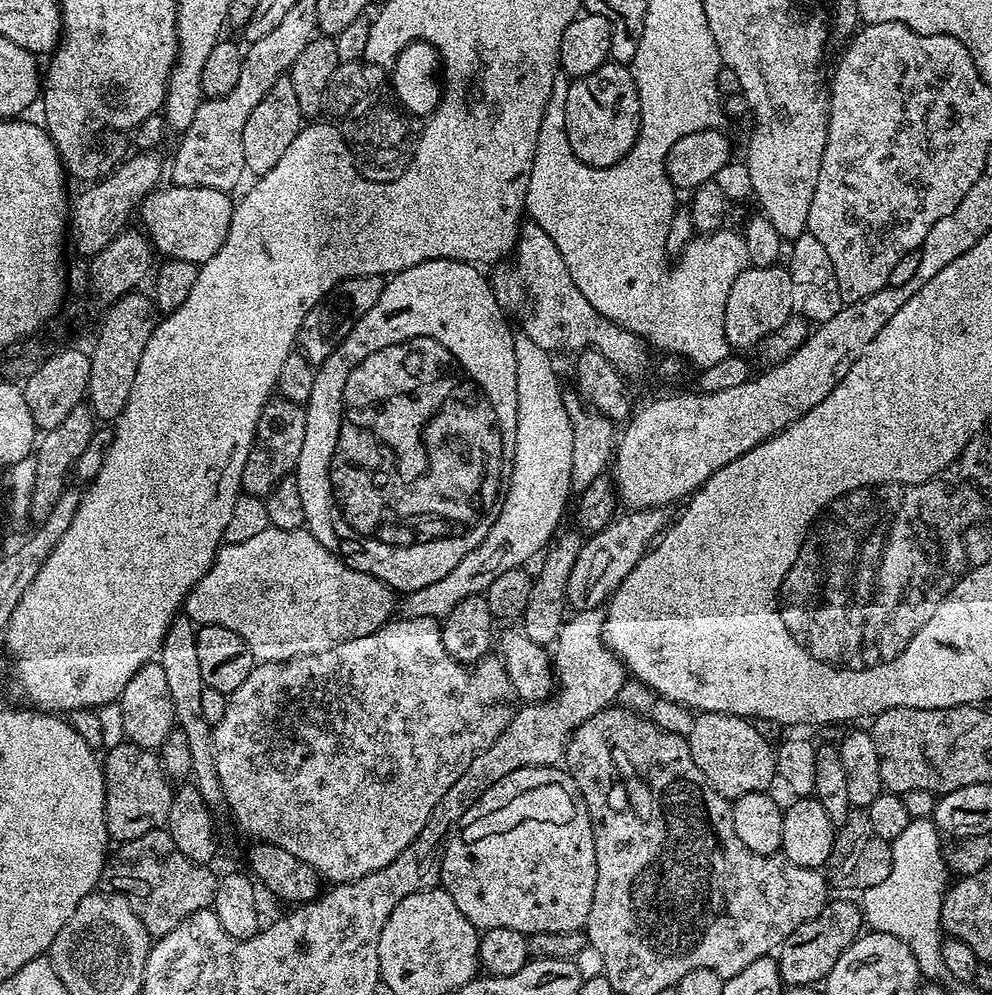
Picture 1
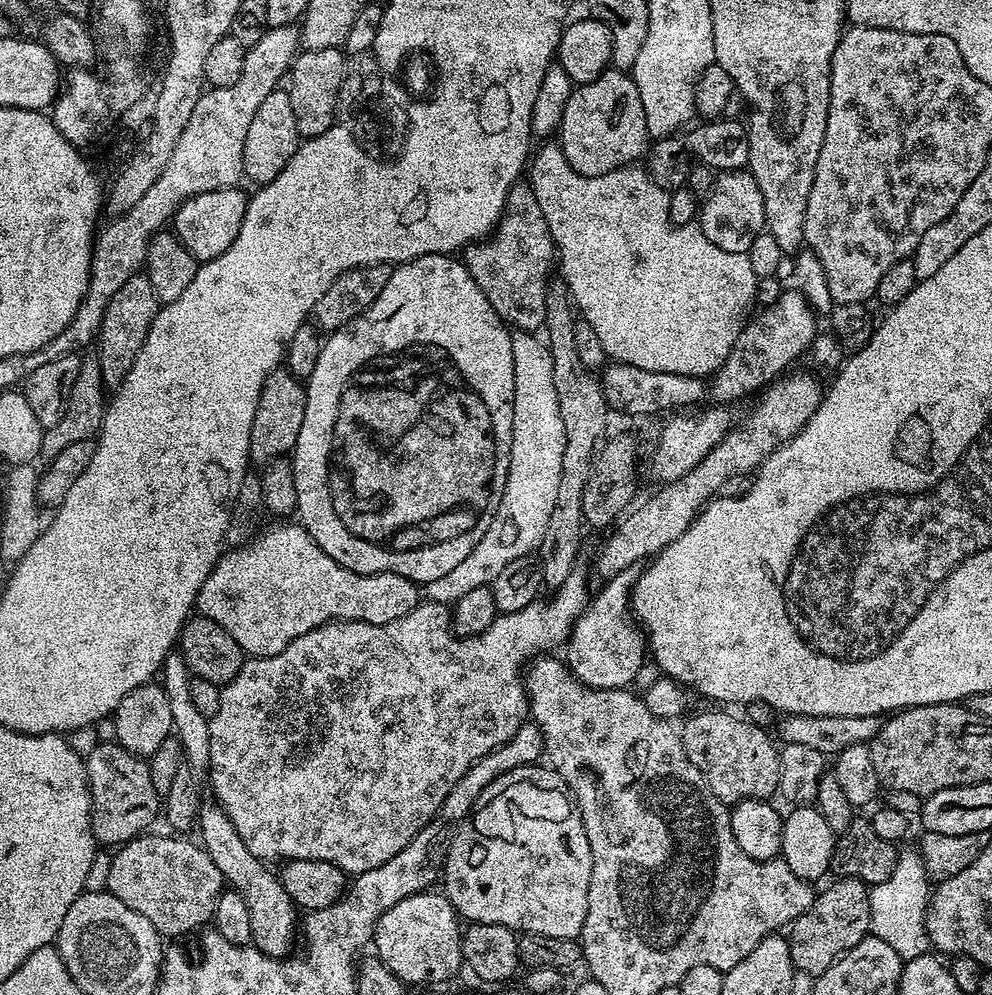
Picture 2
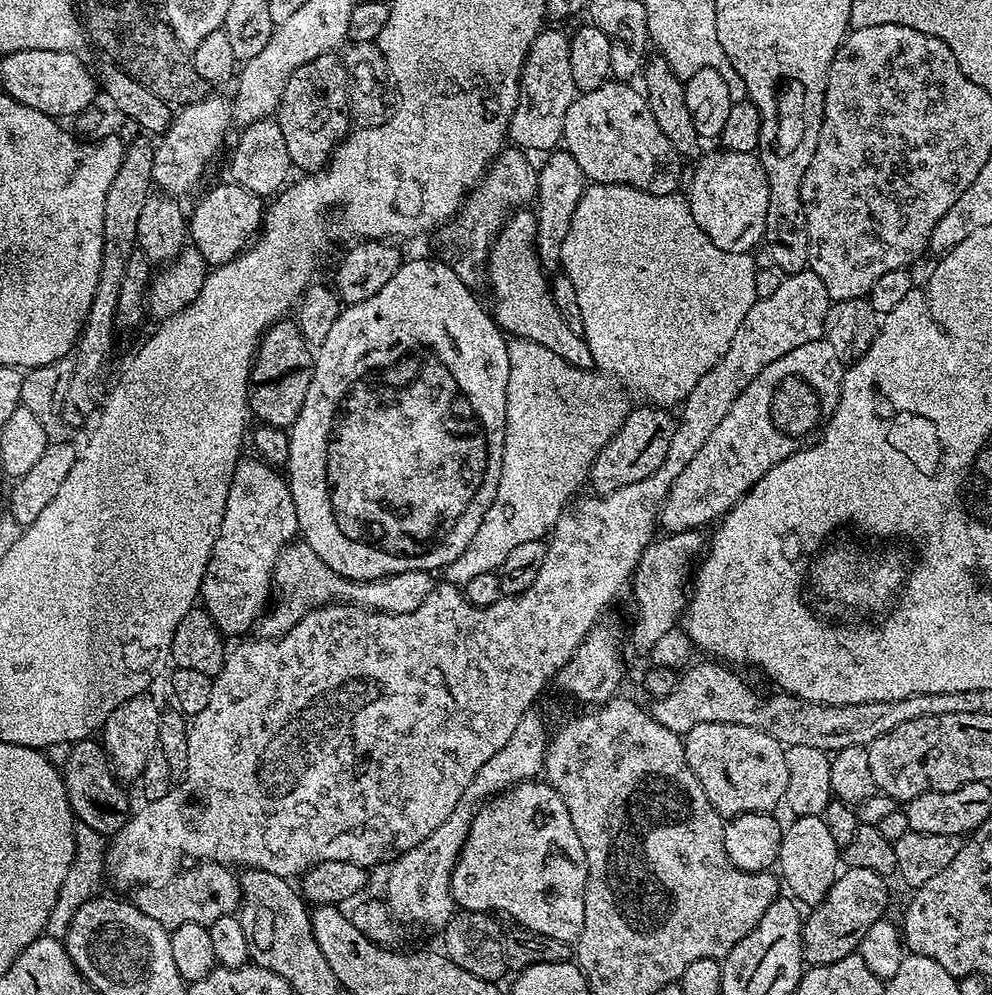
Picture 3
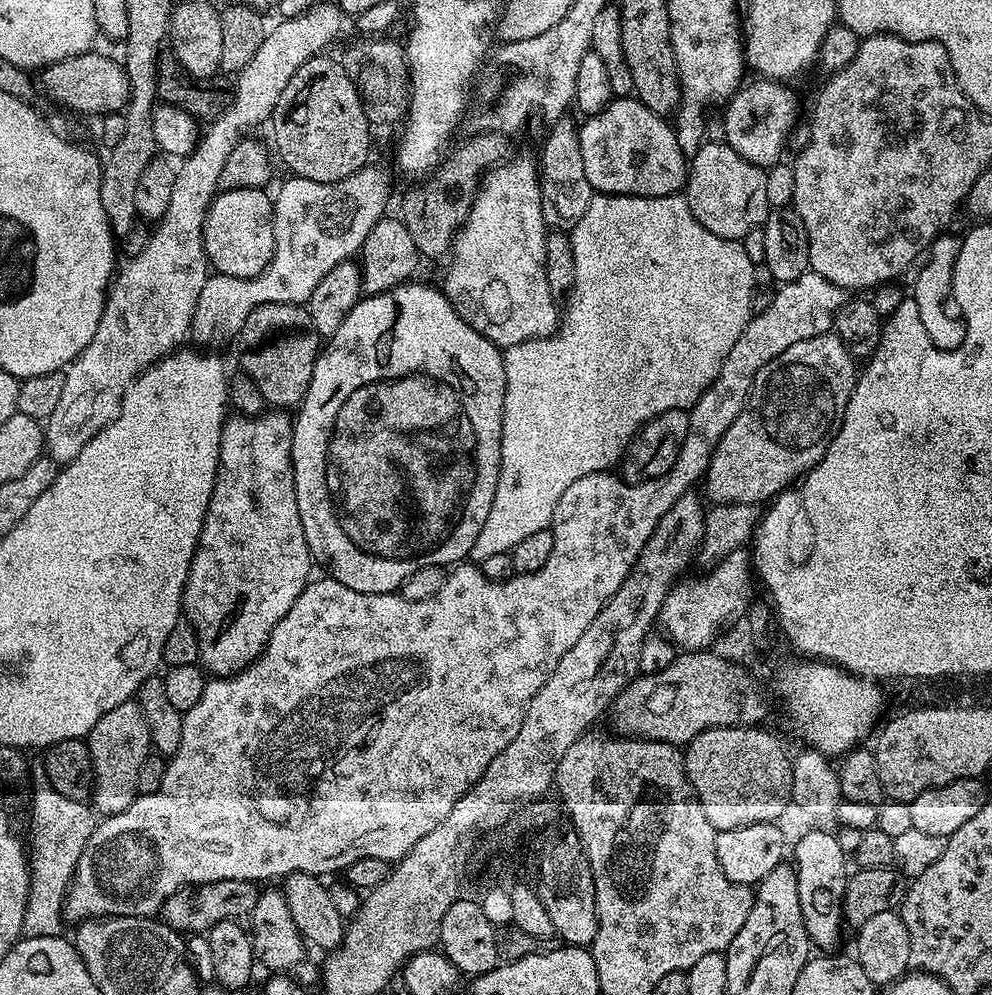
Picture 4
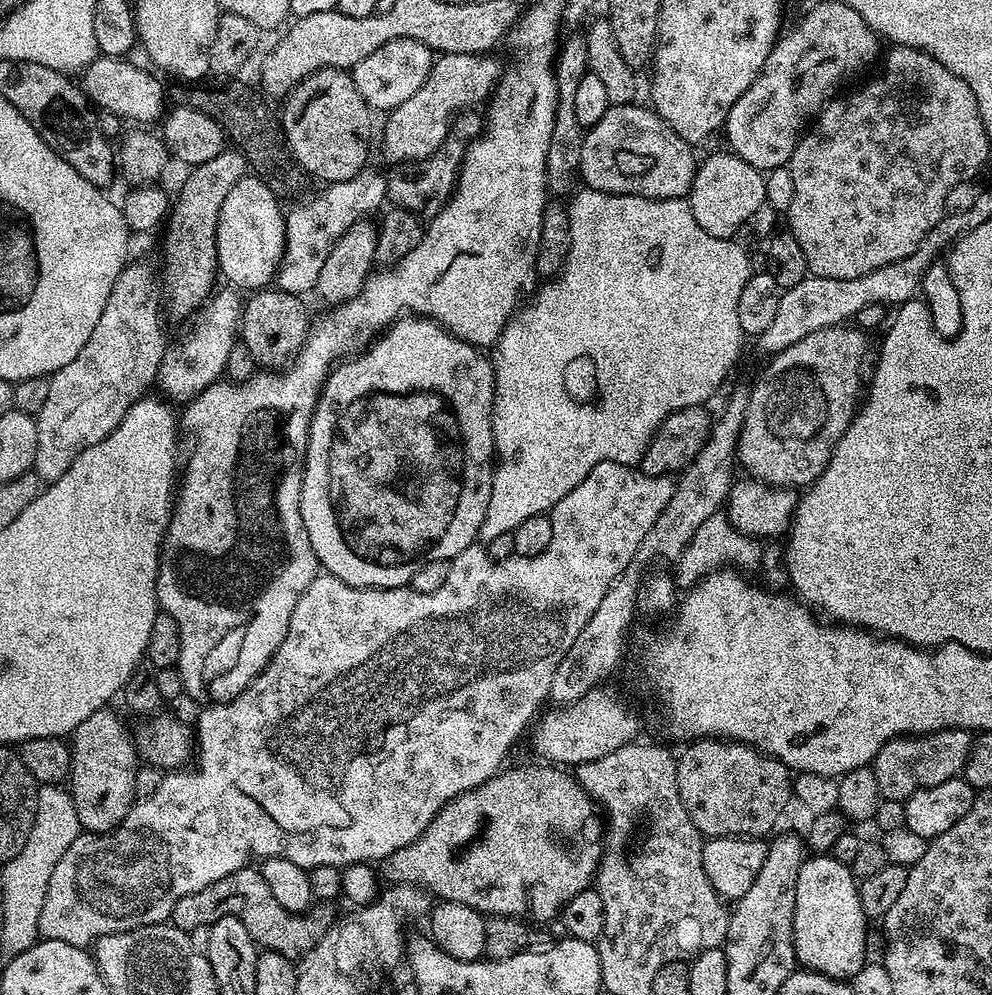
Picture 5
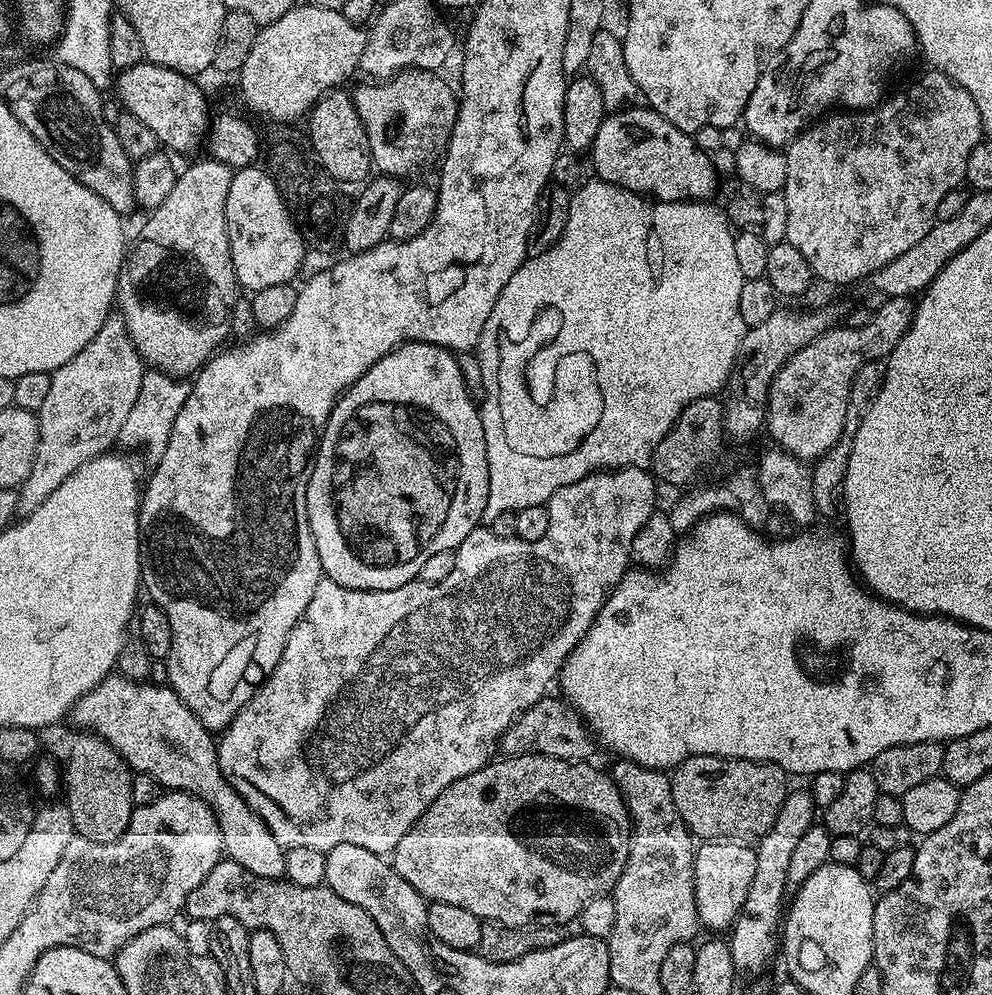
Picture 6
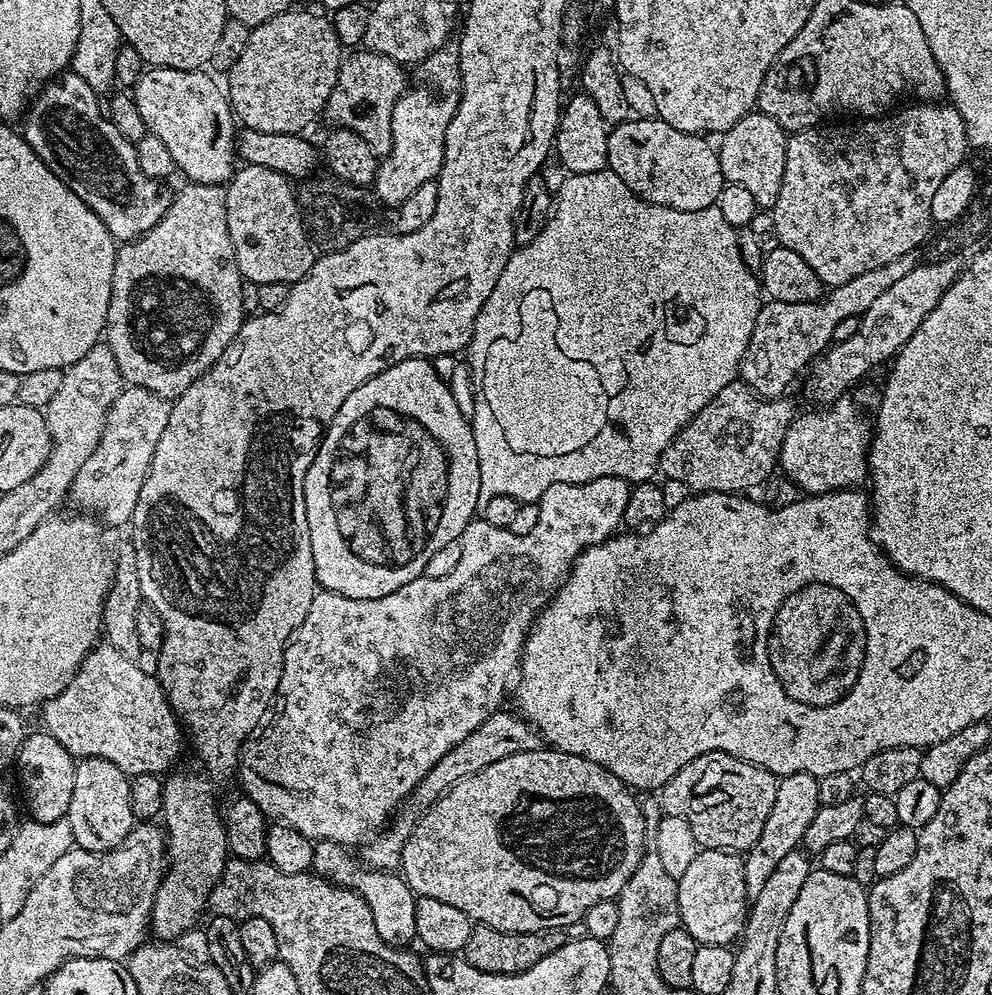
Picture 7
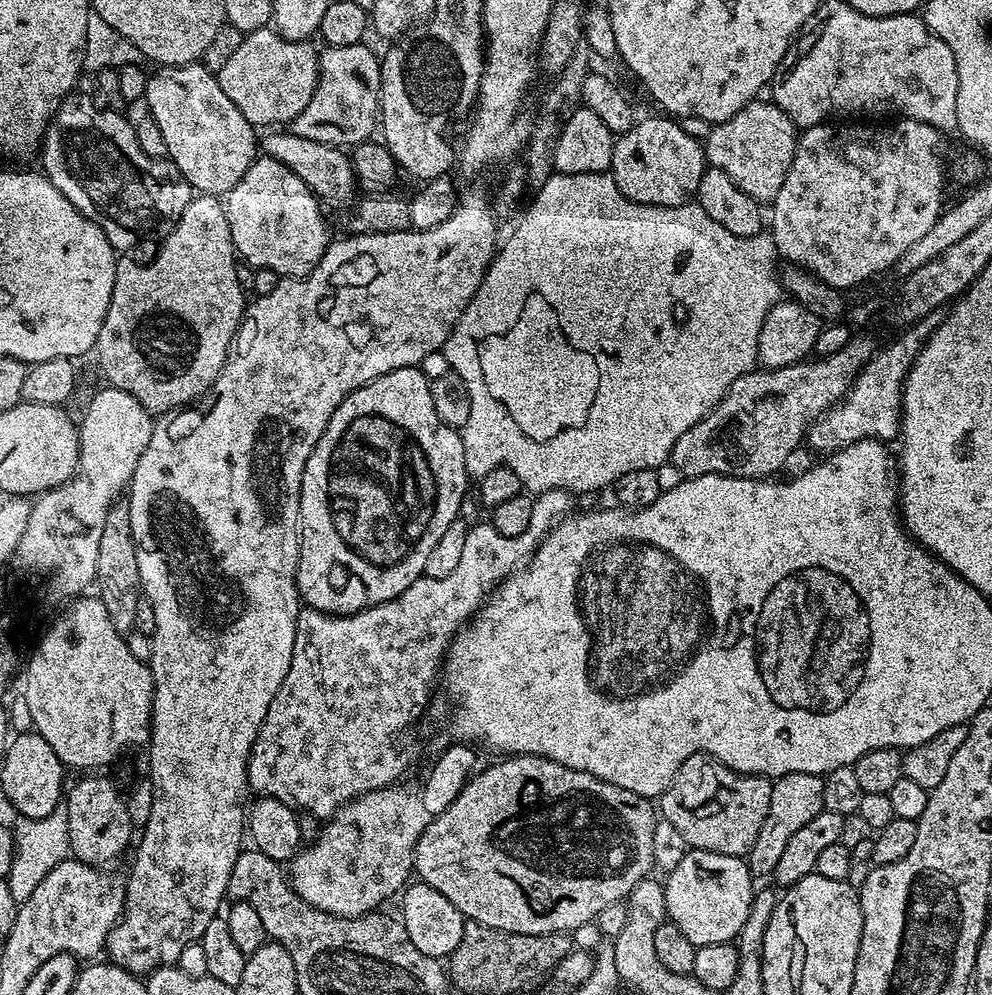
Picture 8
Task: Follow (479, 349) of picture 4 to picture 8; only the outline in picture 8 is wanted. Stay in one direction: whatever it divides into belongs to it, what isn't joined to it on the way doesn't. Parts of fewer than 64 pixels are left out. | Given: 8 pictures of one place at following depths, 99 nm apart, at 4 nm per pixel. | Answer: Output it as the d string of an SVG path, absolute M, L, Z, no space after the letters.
M419 367L394 370L390 374L382 374L374 382L354 390L344 399L342 406L334 410L334 418L326 426L322 438L314 446L310 458L306 462L306 470L302 474L302 490L300 491L300 561L296 571L296 585L300 591L301 601L307 607L326 612L330 616L349 616L361 612L375 604L386 602L406 586L424 575L426 558L430 558L430 550L438 546L442 534L450 530L450 526L461 515L460 503L468 492L470 477L466 470L466 454L462 446L462 438L457 429L444 424L434 408L431 397L431 383L420 372Z

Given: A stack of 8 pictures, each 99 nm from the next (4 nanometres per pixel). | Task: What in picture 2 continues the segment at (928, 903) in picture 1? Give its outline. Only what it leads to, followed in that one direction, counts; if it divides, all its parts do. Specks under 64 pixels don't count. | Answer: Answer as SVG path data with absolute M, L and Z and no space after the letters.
M919 851L899 853L894 874L886 882L871 885L870 914L872 915L871 935L882 938L901 958L920 956L929 951L926 914L930 899L930 877L928 865Z

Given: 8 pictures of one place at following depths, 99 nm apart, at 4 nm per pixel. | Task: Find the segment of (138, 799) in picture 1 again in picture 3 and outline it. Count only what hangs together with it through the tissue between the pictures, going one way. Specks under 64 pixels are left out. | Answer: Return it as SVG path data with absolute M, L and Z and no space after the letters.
M99 739L78 740L67 749L68 757L62 763L64 789L68 795L68 804L73 817L83 827L97 832L99 836L111 838L124 825L129 815L128 800L124 797L121 781L116 779L108 755L104 753L103 743Z

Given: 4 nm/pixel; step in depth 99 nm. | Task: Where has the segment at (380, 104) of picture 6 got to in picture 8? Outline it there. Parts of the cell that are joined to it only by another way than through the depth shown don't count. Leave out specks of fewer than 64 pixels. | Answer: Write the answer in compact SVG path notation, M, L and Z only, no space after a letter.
M361 42L354 46L325 47L324 52L319 53L320 77L310 98L310 106L306 106L306 110L302 110L302 114L298 114L290 125L290 130L298 138L310 138L310 142L322 142L343 149L366 144L373 139L372 131L375 128L377 131L380 110L380 60L366 45Z

